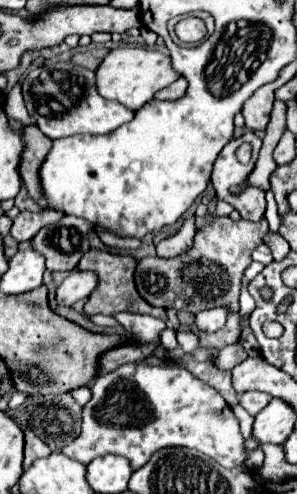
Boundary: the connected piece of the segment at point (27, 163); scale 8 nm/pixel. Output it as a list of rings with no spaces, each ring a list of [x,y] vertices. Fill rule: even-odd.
[[[26,126],[24,128],[24,156],[20,164],[20,174],[22,180],[28,188],[28,196],[42,208],[48,208],[48,202],[44,200],[42,186],[40,186],[40,166],[46,160],[46,154],[50,152],[52,140],[48,140],[38,128]]]

